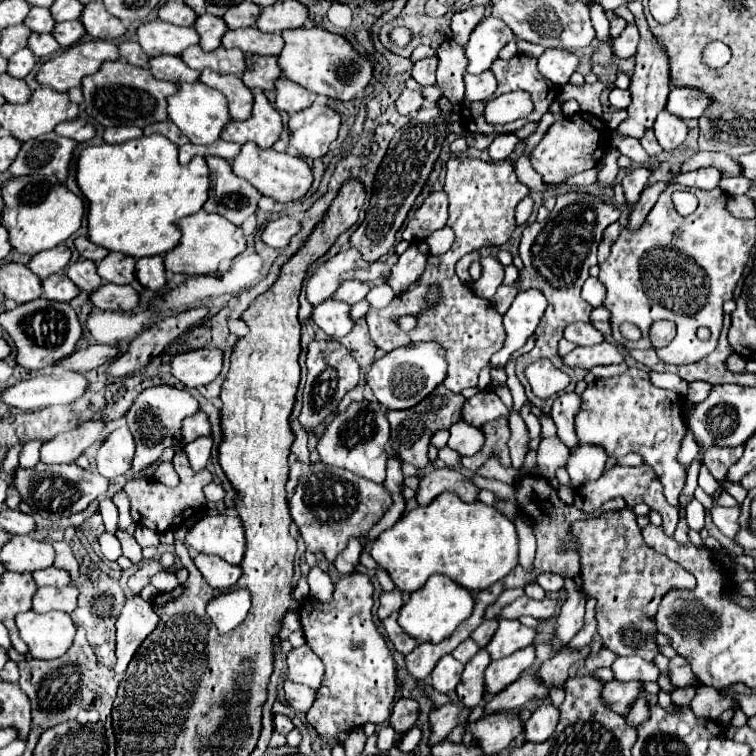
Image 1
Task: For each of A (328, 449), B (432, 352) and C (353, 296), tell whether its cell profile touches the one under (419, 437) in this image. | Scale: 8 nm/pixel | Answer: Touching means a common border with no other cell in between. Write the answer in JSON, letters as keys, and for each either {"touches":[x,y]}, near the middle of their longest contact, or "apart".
{"A":{"touches":[389,427]},"B":{"touches":[417,403]},"C":"apart"}

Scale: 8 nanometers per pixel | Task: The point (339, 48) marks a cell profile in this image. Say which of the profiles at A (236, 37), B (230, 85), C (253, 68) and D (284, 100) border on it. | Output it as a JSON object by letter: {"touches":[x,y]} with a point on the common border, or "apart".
{"A":{"touches":[283,44]},"B":"apart","C":{"touches":[279,65]},"D":{"touches":[299,84]}}

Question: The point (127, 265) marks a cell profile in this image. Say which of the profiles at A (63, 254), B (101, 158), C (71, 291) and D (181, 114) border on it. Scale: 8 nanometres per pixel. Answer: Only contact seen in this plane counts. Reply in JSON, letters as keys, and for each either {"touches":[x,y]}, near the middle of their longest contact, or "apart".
{"A":"apart","B":{"touches":[124,254]},"C":"apart","D":"apart"}

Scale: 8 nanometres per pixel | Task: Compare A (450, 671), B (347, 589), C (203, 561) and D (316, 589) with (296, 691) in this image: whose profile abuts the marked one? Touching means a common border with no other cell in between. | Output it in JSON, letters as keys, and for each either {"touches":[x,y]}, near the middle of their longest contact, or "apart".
{"A":"apart","B":{"touches":[313,701]},"C":"apart","D":"apart"}

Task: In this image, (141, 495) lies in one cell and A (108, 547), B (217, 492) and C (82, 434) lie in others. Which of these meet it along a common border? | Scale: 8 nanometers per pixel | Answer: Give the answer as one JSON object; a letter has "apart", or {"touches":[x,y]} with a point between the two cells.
{"A":"apart","B":{"touches":[203,491]},"C":"apart"}

